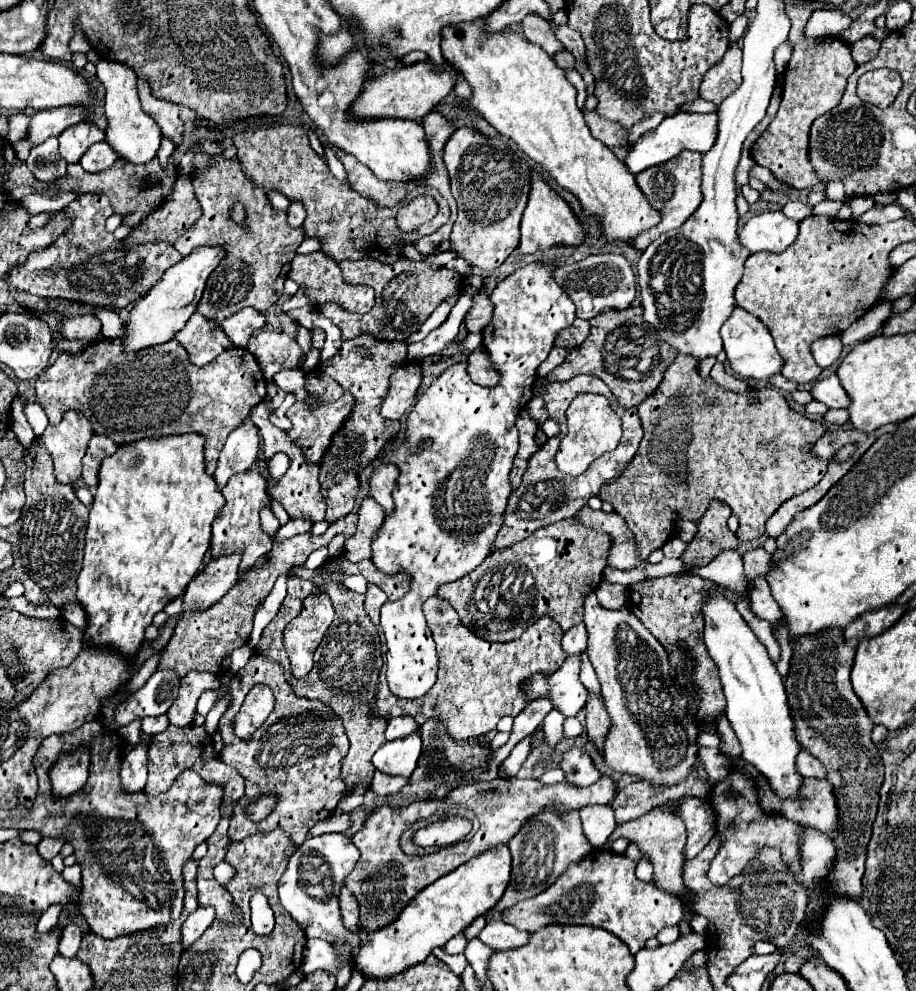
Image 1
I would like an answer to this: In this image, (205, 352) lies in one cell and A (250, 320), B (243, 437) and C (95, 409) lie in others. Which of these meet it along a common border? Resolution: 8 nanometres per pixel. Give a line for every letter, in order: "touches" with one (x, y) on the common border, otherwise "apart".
A: touches (227, 336)
B: apart
C: touches (193, 362)

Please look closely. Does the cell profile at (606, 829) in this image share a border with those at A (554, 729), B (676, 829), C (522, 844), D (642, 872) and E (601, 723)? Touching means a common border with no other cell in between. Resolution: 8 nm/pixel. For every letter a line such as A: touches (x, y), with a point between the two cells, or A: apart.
A: apart
B: touches (612, 832)
C: touches (583, 831)
D: apart
E: apart

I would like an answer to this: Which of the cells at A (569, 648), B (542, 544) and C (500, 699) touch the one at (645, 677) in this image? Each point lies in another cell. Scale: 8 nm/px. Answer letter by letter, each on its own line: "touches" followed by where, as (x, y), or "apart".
A: touches (586, 632)
B: touches (582, 610)
C: apart

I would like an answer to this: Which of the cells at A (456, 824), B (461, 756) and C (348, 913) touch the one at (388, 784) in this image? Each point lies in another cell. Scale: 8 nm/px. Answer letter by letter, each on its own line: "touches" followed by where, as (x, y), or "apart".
A: apart
B: touches (400, 789)
C: apart

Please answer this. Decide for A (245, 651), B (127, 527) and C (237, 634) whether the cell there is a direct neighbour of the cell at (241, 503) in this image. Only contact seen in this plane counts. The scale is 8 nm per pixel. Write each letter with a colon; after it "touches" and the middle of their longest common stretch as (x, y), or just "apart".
A: apart
B: touches (213, 521)
C: touches (256, 563)

